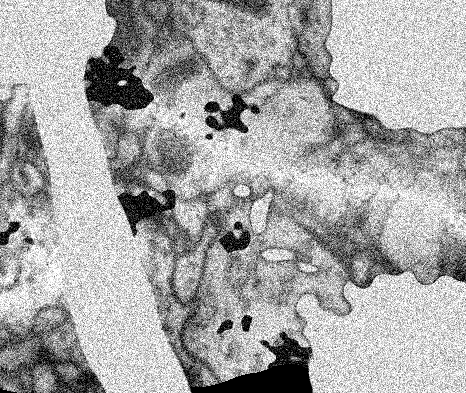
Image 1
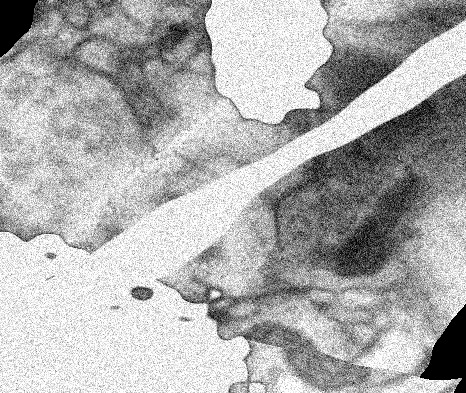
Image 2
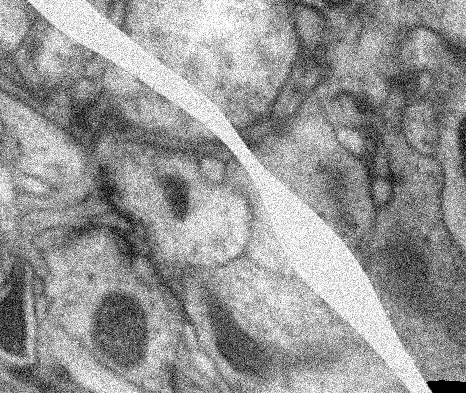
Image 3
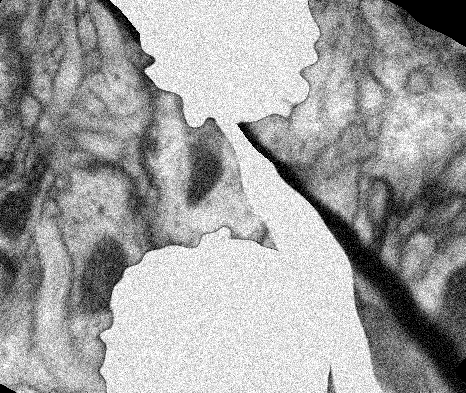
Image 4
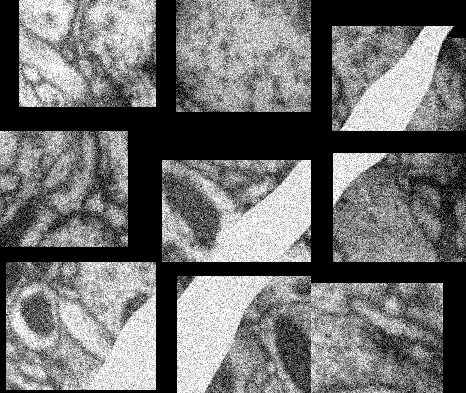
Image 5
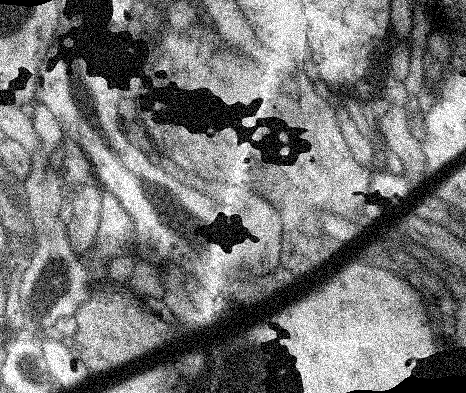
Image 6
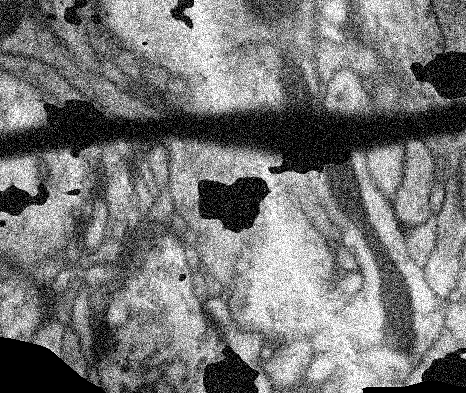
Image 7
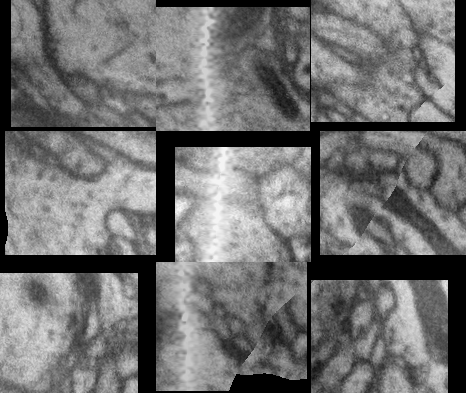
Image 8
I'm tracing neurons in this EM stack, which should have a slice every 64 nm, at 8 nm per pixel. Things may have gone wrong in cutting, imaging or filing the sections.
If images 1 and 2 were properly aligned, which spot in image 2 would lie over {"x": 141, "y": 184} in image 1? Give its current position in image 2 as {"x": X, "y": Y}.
{"x": 201, "y": 45}

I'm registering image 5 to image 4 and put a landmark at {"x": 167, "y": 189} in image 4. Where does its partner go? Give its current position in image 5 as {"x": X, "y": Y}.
{"x": 176, "y": 251}

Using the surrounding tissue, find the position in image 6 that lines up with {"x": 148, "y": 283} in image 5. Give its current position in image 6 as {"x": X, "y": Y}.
{"x": 148, "y": 339}

